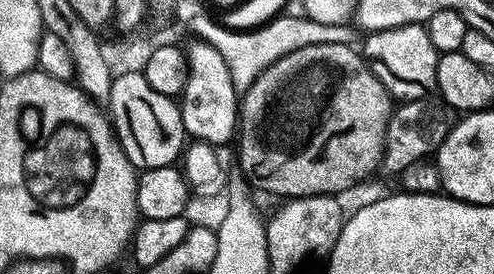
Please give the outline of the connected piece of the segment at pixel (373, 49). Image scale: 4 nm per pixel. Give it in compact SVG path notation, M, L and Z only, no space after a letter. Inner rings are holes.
M424 24L404 25L394 29L384 29L378 33L370 33L364 38L363 56L369 62L369 70L383 83L390 97L398 102L419 101L428 98L437 88L437 48L431 43L431 35L427 35Z

